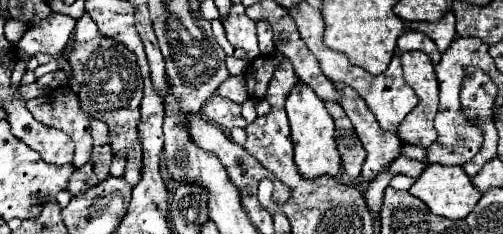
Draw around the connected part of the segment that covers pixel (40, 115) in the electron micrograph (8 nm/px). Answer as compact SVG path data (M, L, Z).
M70 87L48 89L44 95L26 101L26 105L36 121L62 129L74 141L74 167L80 167L88 161L92 151L90 115L80 109L78 97L70 91Z

